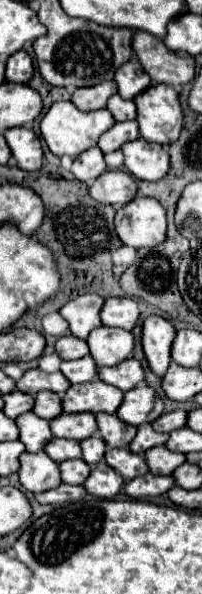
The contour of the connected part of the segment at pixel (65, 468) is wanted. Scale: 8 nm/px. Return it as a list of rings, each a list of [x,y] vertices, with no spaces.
[[[83,459],[63,461],[63,463],[59,463],[59,469],[61,469],[63,483],[71,483],[71,485],[83,483],[89,477],[89,473],[91,473],[91,467]]]

